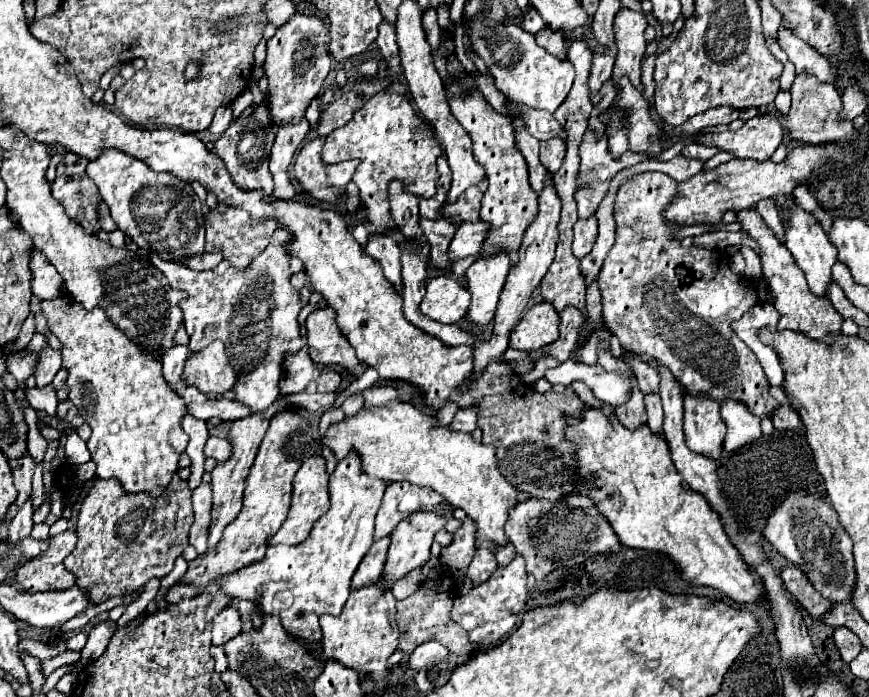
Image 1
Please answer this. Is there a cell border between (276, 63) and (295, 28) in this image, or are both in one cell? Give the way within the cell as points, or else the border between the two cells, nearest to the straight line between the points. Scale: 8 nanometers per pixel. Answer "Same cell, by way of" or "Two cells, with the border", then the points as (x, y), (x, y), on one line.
Same cell, by way of (283, 60), (287, 31)

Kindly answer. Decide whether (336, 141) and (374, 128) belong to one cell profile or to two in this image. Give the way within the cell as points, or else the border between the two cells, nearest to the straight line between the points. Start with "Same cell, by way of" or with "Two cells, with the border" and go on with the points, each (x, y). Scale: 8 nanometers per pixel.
Same cell, by way of (355, 129)

